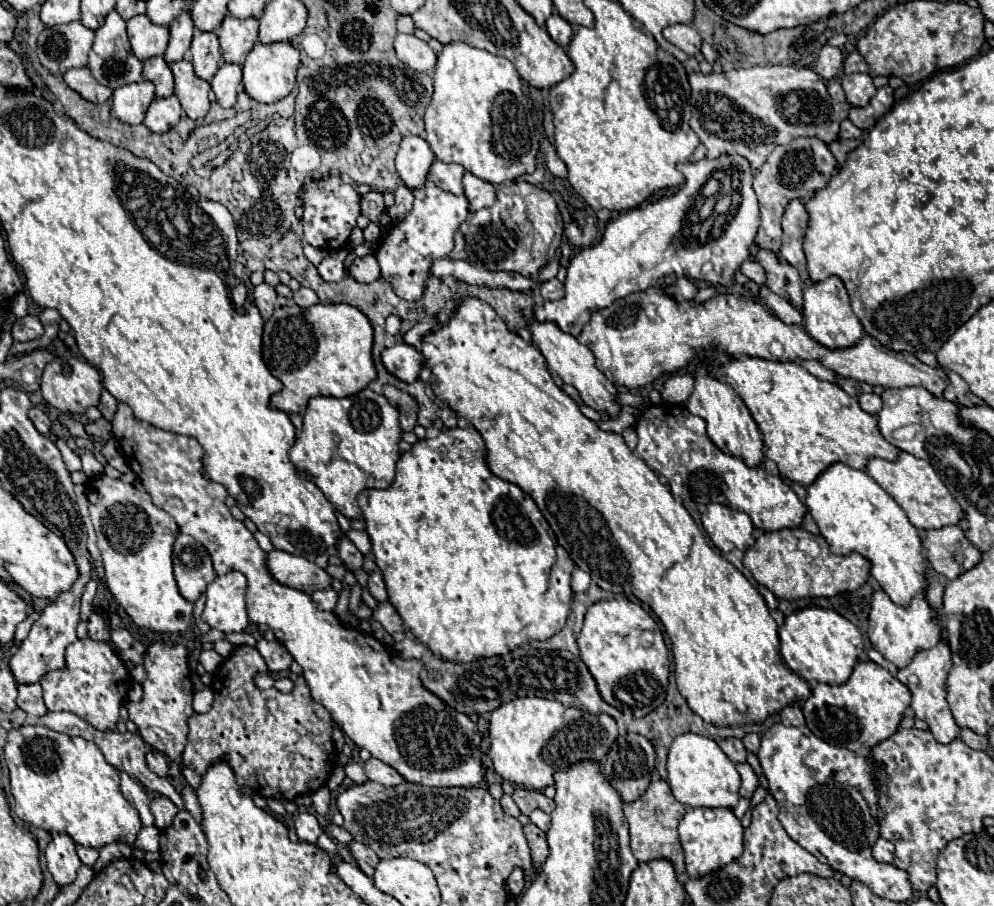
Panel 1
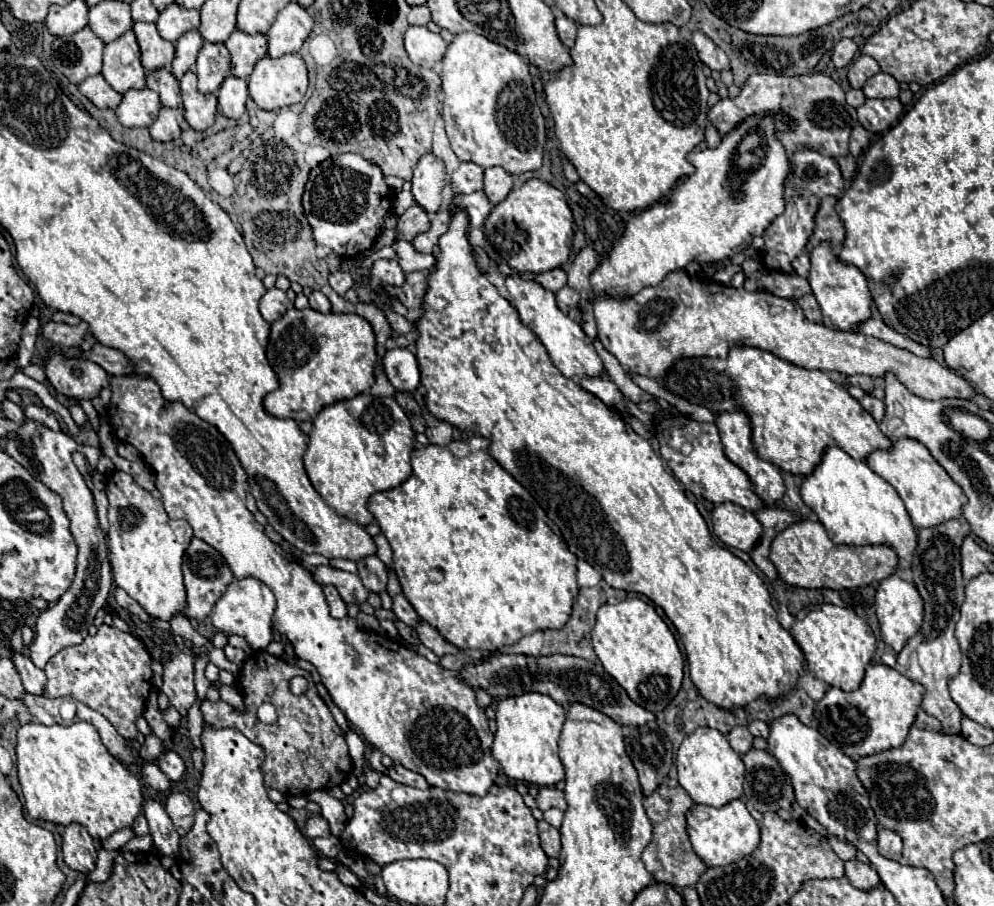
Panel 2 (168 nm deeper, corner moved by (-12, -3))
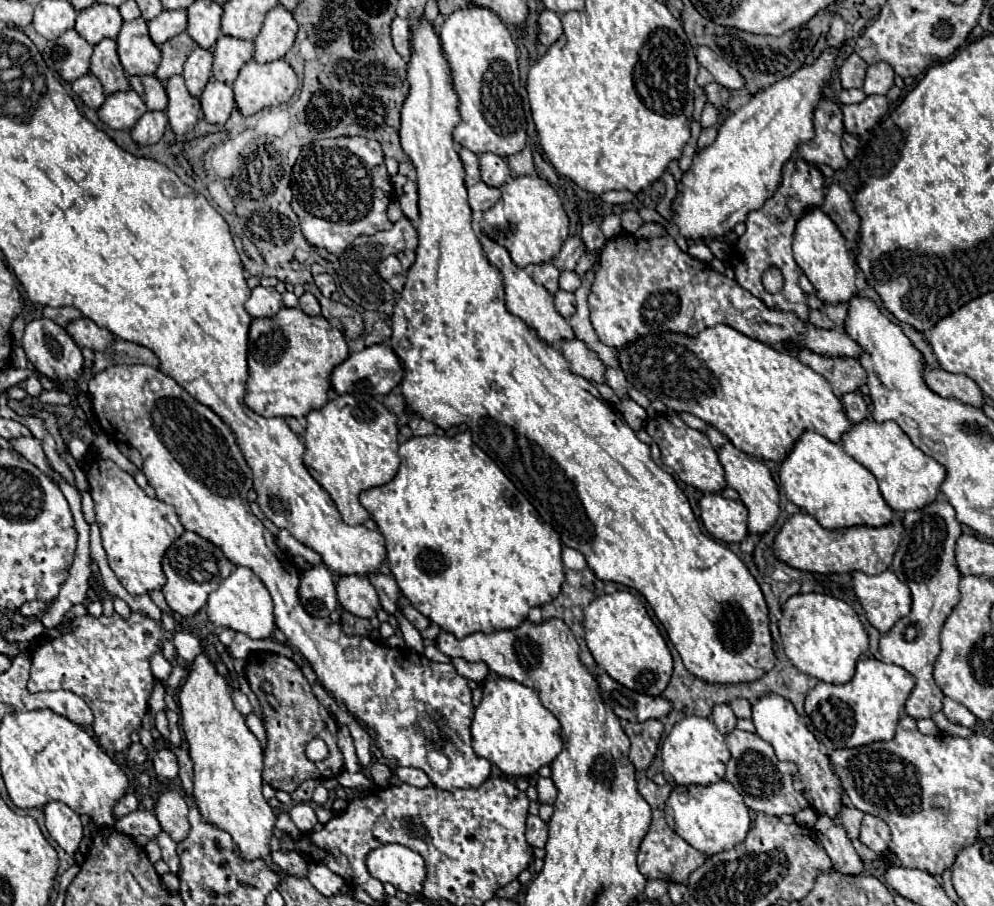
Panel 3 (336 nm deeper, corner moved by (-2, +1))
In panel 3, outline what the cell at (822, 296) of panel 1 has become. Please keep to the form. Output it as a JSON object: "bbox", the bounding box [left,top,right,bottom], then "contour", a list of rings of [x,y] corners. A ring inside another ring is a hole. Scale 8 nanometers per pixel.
{"bbox":[793,207,855,303],"contour":[[[809,207],[795,225],[793,253],[797,265],[809,277],[817,289],[817,297],[825,303],[847,303],[855,293],[855,261],[847,249],[845,237],[841,235],[835,221],[821,211],[821,207]]]}

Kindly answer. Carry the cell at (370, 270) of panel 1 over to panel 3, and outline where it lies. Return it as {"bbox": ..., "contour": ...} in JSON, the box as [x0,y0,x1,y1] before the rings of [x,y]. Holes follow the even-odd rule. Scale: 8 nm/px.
{"bbox":[379,255,401,281],"contour":[[[395,255],[387,257],[387,259],[379,265],[379,273],[381,273],[381,277],[383,277],[385,281],[391,279],[393,275],[399,275],[399,273],[401,273],[401,263],[399,263],[399,259],[397,259]]]}

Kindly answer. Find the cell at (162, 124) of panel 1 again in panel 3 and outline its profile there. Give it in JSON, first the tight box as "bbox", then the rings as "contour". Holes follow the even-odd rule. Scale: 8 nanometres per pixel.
{"bbox":[131,111,167,145],"contour":[[[147,111],[131,129],[131,137],[139,145],[157,143],[167,129],[167,115],[163,111]]]}

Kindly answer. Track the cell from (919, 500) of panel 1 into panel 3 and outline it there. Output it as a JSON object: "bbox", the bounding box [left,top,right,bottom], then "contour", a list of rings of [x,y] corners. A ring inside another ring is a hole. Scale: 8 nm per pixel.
{"bbox":[841,417,945,513],"contour":[[[867,417],[863,419],[863,423],[857,423],[849,429],[841,437],[841,443],[845,453],[849,453],[857,463],[861,463],[875,475],[885,503],[895,513],[915,511],[937,499],[941,483],[945,479],[943,465],[917,449],[897,423],[875,423],[873,417]]]}

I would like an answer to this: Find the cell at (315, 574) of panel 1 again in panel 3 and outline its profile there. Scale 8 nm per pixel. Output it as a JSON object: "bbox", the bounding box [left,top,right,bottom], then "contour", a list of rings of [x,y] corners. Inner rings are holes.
{"bbox":[337,575,381,619],"contour":[[[359,575],[339,577],[337,595],[343,609],[351,611],[357,617],[371,619],[381,609],[379,595],[375,587],[371,587],[371,581],[367,577],[359,577]]]}

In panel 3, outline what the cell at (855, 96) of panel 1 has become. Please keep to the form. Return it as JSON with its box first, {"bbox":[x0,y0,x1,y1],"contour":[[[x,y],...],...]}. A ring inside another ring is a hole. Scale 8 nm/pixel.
{"bbox":[863,61,895,95],"contour":[[[883,61],[873,63],[867,69],[863,91],[867,95],[885,95],[893,87],[893,79],[895,79],[895,71],[889,63],[883,63]]]}

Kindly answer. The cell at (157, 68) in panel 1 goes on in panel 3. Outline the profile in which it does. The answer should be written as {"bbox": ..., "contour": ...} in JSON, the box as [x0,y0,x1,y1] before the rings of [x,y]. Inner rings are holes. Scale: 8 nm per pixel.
{"bbox":[129,75,167,111],"contour":[[[133,75],[133,77],[129,77],[129,85],[135,93],[141,95],[147,109],[151,109],[151,111],[165,111],[167,109],[165,87],[155,75]]]}

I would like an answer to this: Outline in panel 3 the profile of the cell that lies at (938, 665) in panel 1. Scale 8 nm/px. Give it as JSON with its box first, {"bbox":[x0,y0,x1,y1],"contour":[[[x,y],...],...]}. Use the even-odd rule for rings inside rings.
{"bbox":[879,499,961,719],"contour":[[[935,499],[933,503],[929,503],[927,507],[919,509],[919,511],[907,511],[905,513],[905,537],[901,541],[901,547],[897,549],[895,553],[895,559],[893,559],[893,571],[895,575],[911,589],[911,611],[907,617],[899,619],[891,631],[887,631],[883,637],[881,637],[881,643],[879,643],[879,651],[883,655],[883,661],[887,663],[895,663],[899,667],[903,667],[905,671],[909,671],[913,677],[915,677],[915,687],[905,703],[905,711],[909,717],[913,719],[927,719],[927,717],[933,717],[937,711],[941,711],[941,701],[943,701],[943,691],[935,685],[933,681],[933,665],[939,657],[939,633],[941,633],[941,627],[947,619],[947,615],[953,611],[953,607],[959,603],[959,581],[961,581],[961,573],[955,565],[955,541],[959,539],[961,535],[961,523],[957,521],[955,517],[955,511],[953,507],[945,501],[945,499]]]}

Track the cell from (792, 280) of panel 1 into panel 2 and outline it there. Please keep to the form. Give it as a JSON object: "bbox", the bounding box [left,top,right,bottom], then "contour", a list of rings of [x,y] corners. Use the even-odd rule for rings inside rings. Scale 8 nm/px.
{"bbox":[797,293,821,323],"contour":[[[811,293],[799,297],[799,299],[797,299],[797,305],[803,309],[803,313],[805,313],[805,317],[807,317],[809,321],[821,323],[821,309],[819,309],[819,305],[817,305],[817,301],[815,301],[815,297],[813,297]]]}

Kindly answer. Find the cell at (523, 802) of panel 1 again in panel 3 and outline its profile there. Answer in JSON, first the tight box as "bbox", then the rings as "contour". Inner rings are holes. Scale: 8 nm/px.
{"bbox":[537,777,557,805],"contour":[[[539,777],[537,793],[539,793],[539,803],[549,803],[551,805],[555,801],[555,797],[557,797],[557,789],[555,789],[553,781],[547,779],[547,777]]]}

